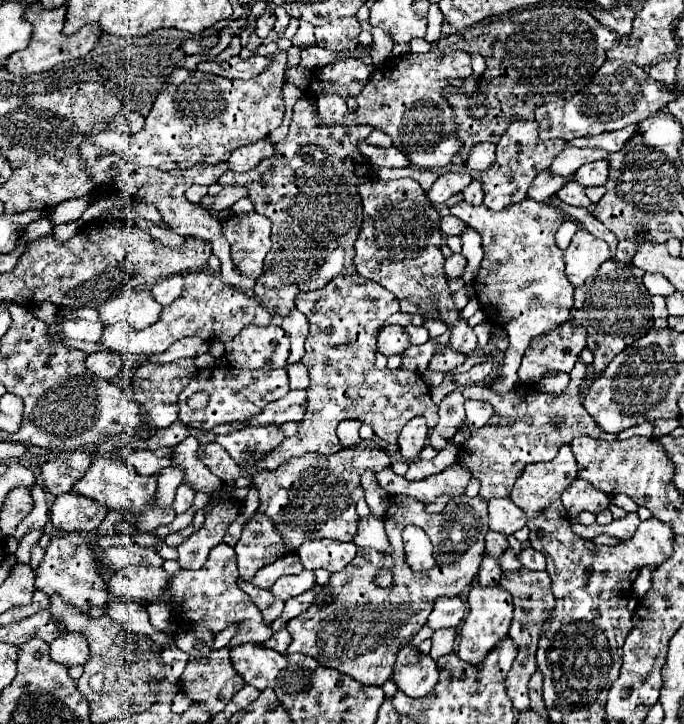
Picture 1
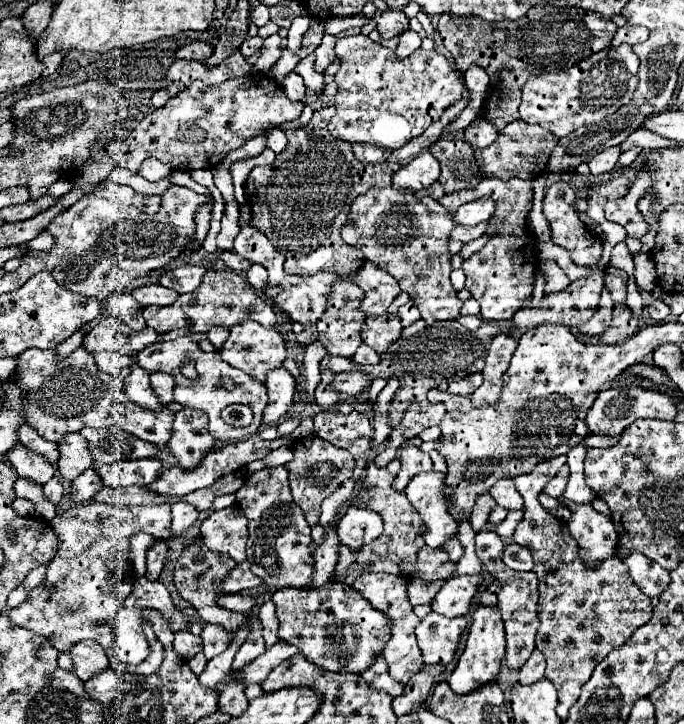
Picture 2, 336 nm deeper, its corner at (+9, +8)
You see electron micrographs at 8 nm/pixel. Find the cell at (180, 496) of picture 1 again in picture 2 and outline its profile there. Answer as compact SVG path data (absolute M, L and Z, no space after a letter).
M91 501L57 515L51 521L51 527L59 537L59 549L47 565L45 581L29 593L21 607L9 609L7 613L15 625L47 637L57 651L69 651L75 643L85 639L97 641L105 647L109 665L117 667L119 659L113 649L113 621L135 581L129 559L131 537L143 531L155 539L167 541L171 537L171 505L111 507Z

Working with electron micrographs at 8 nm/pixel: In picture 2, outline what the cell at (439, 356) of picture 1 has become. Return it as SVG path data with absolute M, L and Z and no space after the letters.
M417 321L403 329L401 337L381 355L381 361L377 365L365 365L365 373L373 377L381 377L389 381L391 377L397 377L401 387L393 395L393 407L389 411L389 423L391 427L397 423L397 403L419 403L429 405L427 393L435 387L439 387L443 381L459 381L467 375L479 373L485 367L487 351L491 345L491 339L499 333L497 323L483 323L477 331L465 329L459 321L445 321L445 323L433 323L427 325L425 321Z

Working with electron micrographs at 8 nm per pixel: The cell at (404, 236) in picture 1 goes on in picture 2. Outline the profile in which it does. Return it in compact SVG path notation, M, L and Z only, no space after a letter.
M373 187L353 201L341 237L347 245L359 247L367 261L391 273L401 291L409 293L417 305L421 319L435 323L457 319L463 307L449 281L449 273L453 271L449 241L455 225L453 215L431 197L419 199L403 189Z

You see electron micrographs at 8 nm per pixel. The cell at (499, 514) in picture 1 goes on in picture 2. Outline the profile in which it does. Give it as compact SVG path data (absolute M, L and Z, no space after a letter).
M501 479L491 487L491 495L497 501L497 505L505 509L523 509L523 497L515 489L513 479Z

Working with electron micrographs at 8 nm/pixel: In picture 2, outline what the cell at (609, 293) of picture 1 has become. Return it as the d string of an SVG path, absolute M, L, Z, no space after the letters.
M615 305L613 323L603 335L597 337L597 341L605 345L619 345L637 331L639 331L639 319L631 313L631 309L625 305Z

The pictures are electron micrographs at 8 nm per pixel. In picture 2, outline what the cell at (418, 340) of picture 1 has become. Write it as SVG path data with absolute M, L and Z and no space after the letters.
M383 313L383 315L365 317L365 321L361 325L361 339L365 345L369 345L371 349L375 349L381 355L391 343L395 343L399 339L401 331L403 331L401 319L397 315Z

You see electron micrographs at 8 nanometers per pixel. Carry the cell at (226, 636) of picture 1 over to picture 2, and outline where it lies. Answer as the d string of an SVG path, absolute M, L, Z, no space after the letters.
M327 583L311 589L279 589L273 595L279 617L278 636L295 645L307 661L335 673L363 673L373 665L373 657L383 653L391 637L391 621L359 597L351 585Z

